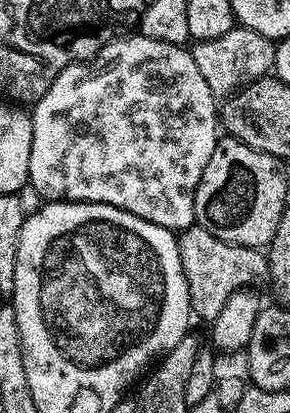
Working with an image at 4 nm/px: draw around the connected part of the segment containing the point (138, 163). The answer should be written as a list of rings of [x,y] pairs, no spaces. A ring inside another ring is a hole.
[[[126,36],[117,39],[116,42],[108,42],[98,52],[96,58],[84,64],[69,66],[63,72],[59,72],[55,84],[51,84],[51,88],[47,88],[45,95],[32,107],[31,117],[33,135],[31,136],[28,183],[38,189],[42,200],[111,204],[151,224],[159,224],[174,232],[186,230],[187,227],[194,225],[193,193],[197,191],[199,180],[207,168],[207,160],[211,160],[211,152],[215,152],[219,141],[219,102],[211,92],[211,88],[207,88],[207,80],[203,80],[203,75],[195,65],[192,53],[185,46],[176,46],[167,44],[163,40],[140,36]]]

